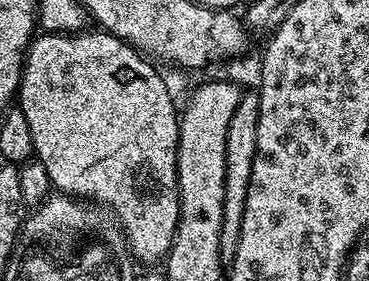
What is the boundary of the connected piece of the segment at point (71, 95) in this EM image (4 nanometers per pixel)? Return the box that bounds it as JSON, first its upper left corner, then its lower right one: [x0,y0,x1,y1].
[17,31,179,262]

